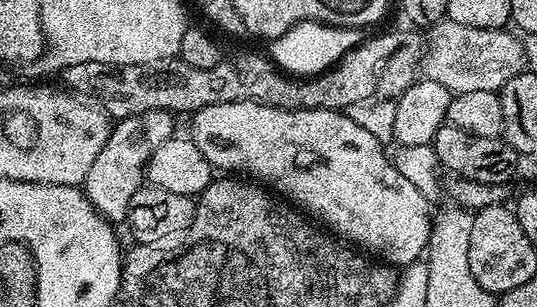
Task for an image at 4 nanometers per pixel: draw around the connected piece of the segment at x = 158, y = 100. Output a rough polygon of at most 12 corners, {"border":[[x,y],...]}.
{"border":[[413,28],[367,36],[314,76],[262,52],[76,63],[69,92],[114,119],[229,101],[344,111],[419,76]]}

